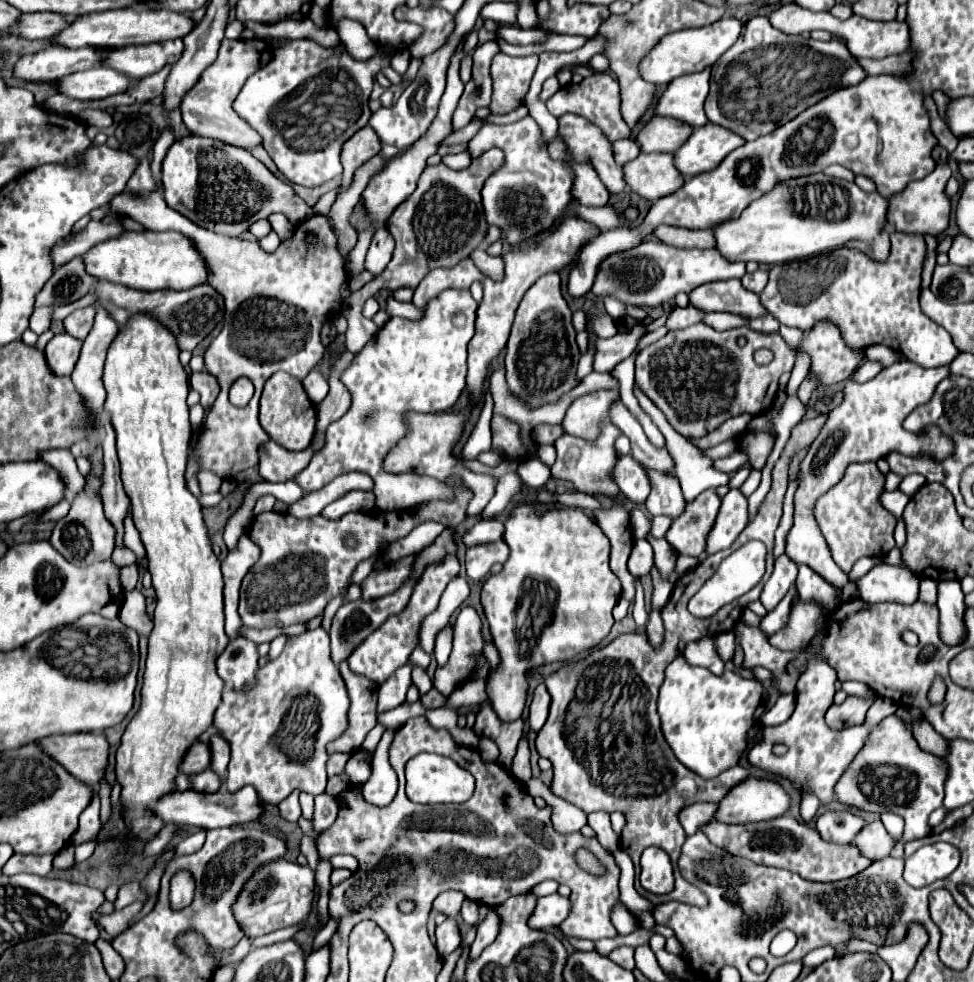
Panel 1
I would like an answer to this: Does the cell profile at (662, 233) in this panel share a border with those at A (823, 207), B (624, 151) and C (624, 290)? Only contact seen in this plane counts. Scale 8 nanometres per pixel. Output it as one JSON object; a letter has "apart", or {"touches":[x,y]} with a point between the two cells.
{"A":{"touches":[715,238]},"B":"apart","C":{"touches":[682,247]}}

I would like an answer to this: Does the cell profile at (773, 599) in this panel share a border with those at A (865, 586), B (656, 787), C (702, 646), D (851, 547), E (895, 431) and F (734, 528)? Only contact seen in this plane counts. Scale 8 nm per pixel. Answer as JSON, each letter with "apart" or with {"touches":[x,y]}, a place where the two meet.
{"A":"apart","B":{"touches":[767,579]},"C":"apart","D":"apart","E":{"touches":[791,559]},"F":"apart"}

